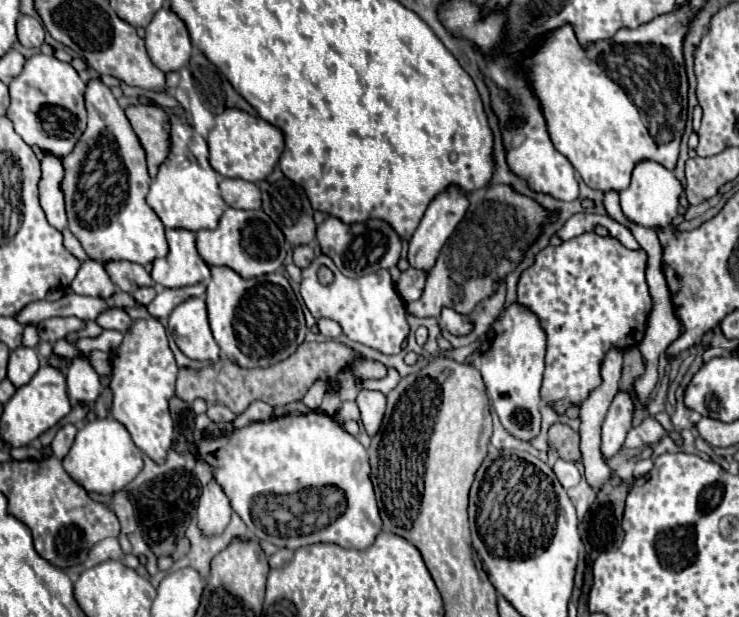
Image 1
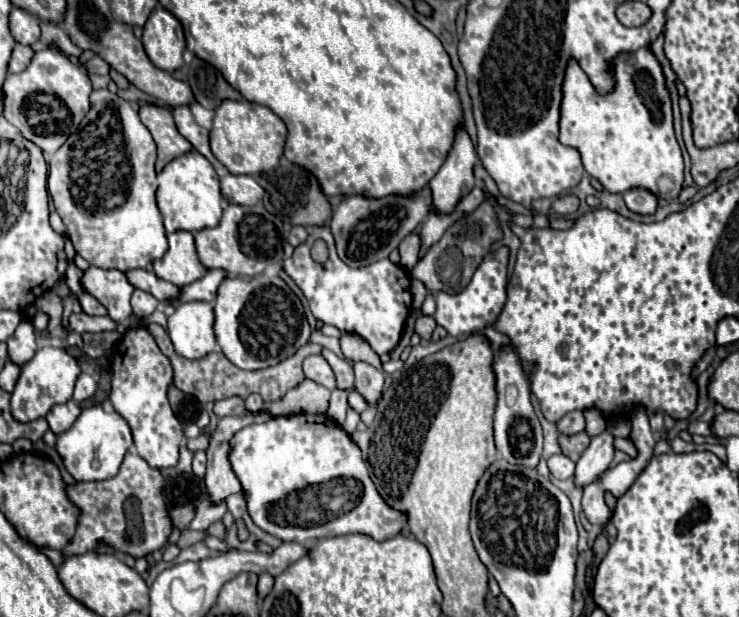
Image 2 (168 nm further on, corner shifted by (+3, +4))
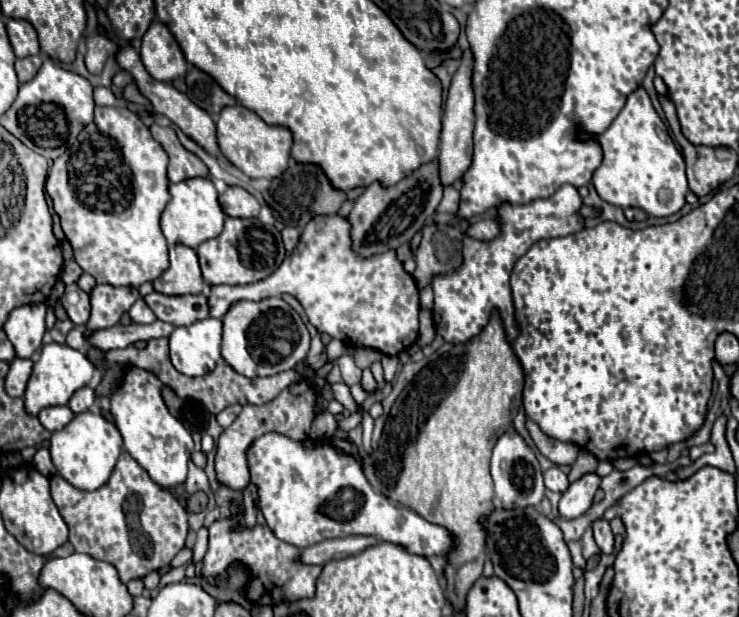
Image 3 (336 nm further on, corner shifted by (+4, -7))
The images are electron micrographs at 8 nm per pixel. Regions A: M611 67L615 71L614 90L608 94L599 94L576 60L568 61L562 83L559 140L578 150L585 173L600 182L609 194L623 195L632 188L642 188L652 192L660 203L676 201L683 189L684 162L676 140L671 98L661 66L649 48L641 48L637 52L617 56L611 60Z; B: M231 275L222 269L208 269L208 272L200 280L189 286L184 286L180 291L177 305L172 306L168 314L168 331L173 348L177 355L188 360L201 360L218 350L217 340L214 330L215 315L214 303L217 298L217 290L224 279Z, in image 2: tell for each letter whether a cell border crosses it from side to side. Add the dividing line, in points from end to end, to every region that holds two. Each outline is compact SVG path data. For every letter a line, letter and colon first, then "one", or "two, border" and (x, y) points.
A: one
B: two, border (178, 302), (200, 300), (213, 304)

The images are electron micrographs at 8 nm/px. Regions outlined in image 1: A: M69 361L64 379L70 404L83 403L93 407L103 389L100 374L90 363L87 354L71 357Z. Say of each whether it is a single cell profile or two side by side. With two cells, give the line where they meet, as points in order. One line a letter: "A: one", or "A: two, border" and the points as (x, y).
A: one

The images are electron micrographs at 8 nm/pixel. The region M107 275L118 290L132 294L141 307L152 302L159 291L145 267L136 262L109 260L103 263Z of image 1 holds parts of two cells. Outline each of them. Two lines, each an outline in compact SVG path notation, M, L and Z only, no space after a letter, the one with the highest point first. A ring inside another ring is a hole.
M109 260L103 263L103 267L118 290L127 292L127 294L133 295L136 289L142 288L142 286L157 286L150 274L145 271L145 267L136 262Z
M142 286L142 288L136 289L135 293L133 293L133 298L140 302L141 307L152 302L154 298L156 298L156 294L158 293L158 286Z

